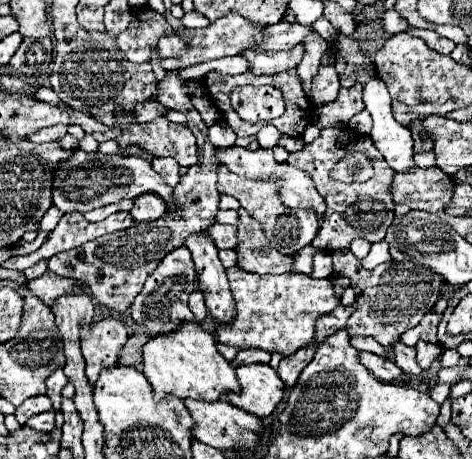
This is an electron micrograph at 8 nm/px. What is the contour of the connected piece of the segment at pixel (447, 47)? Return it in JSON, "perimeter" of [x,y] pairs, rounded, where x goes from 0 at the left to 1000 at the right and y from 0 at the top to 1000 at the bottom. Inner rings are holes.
{"perimeter":[[[877,61],[877,65],[869,65],[869,74],[890,78],[907,96],[907,105],[915,105],[919,113],[932,113],[932,118],[953,118],[962,109],[962,100],[966,100],[958,87],[924,74],[919,65],[886,65],[886,61]]]}

